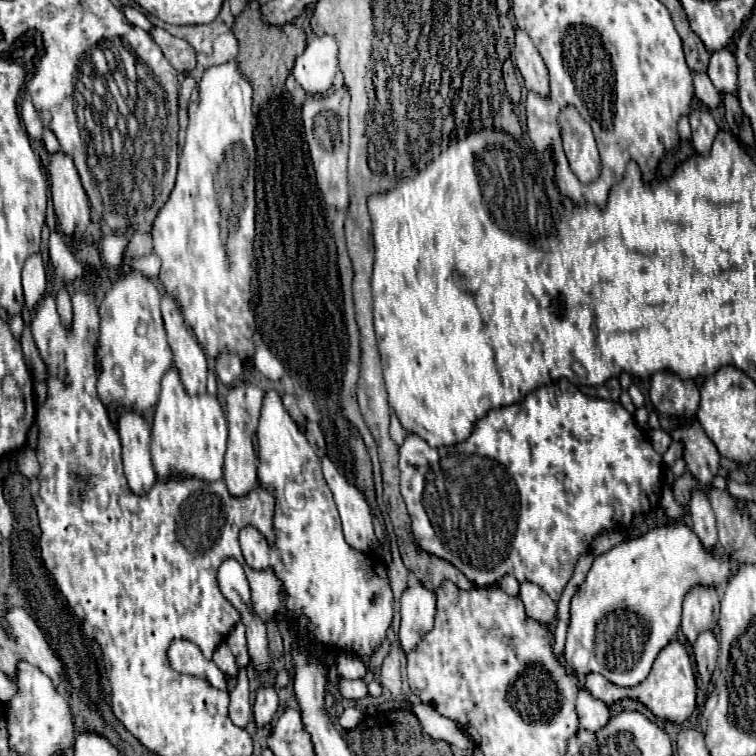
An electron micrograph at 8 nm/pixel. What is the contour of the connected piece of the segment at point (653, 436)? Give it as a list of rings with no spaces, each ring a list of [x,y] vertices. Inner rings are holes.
[[[656,429],[656,431],[650,431],[650,443],[654,445],[656,453],[664,455],[666,449],[670,447],[670,443],[672,443],[672,437],[664,429]]]

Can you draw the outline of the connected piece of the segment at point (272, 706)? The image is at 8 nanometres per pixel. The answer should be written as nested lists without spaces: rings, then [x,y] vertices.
[[[260,687],[258,695],[256,695],[256,703],[254,703],[256,727],[258,729],[266,727],[272,721],[276,709],[278,709],[278,695],[276,695],[274,687]]]

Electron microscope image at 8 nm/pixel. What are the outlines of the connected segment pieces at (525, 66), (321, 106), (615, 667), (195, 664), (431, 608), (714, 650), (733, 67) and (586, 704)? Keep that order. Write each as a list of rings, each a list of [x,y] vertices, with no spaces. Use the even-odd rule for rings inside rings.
[[[516,29],[514,57],[516,57],[518,69],[524,77],[526,89],[540,95],[540,97],[548,97],[548,93],[550,93],[548,69],[540,57],[540,53],[536,51],[534,43],[530,41],[530,37],[522,29]]]
[[[346,87],[330,91],[324,95],[308,95],[302,107],[304,135],[310,149],[310,159],[316,171],[316,183],[324,197],[324,203],[346,211],[348,209],[348,179],[346,179],[346,159],[348,159],[348,103],[350,95]]]
[[[684,521],[650,529],[636,539],[614,545],[594,559],[586,581],[572,597],[566,663],[578,677],[600,673],[618,687],[642,683],[656,655],[676,637],[684,595],[694,585],[718,587],[726,583],[730,563],[730,559],[706,549]],[[602,617],[606,617],[606,663],[596,655],[596,625]]]
[[[174,639],[168,647],[168,661],[170,667],[178,673],[206,677],[216,689],[226,689],[224,673],[212,661],[206,661],[198,645],[194,645],[192,641]]]
[[[412,583],[400,601],[402,625],[400,625],[400,647],[404,653],[410,653],[414,645],[432,629],[436,613],[436,597],[422,583]]]
[[[704,631],[700,633],[698,641],[694,643],[694,659],[696,659],[696,667],[698,673],[702,677],[702,681],[708,685],[712,671],[716,667],[716,659],[718,659],[718,639],[714,635],[714,631]]]
[[[720,49],[712,53],[710,65],[708,65],[708,77],[722,93],[738,91],[738,65],[730,49]]]
[[[582,689],[578,695],[576,711],[580,717],[580,727],[586,731],[592,731],[592,733],[596,733],[598,729],[604,729],[610,719],[608,707],[602,701],[594,699],[586,689]]]

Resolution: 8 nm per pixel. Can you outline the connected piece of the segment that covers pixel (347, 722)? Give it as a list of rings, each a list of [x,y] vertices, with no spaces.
[[[348,707],[348,709],[344,709],[344,713],[342,713],[342,717],[340,717],[340,727],[342,729],[354,729],[358,723],[362,721],[362,713],[356,709],[356,707]]]

